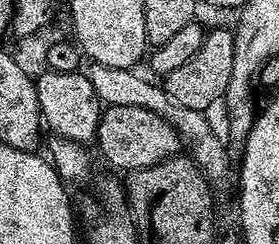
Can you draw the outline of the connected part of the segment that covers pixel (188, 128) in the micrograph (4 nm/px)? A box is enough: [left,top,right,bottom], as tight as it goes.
[78,58,233,196]

